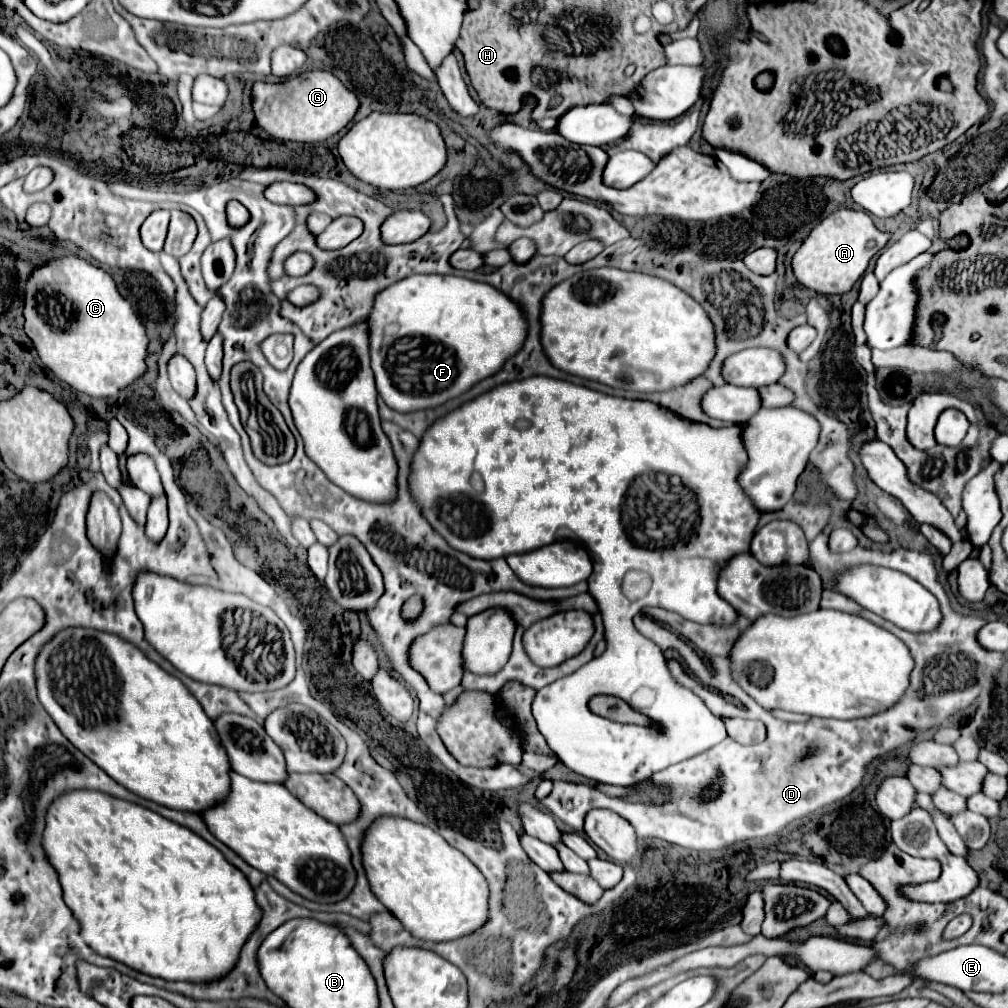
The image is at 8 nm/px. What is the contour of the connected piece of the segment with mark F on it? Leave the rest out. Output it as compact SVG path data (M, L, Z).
M411 275L403 281L387 287L385 291L381 291L375 297L375 305L369 315L369 331L371 331L371 367L375 373L375 383L377 383L379 395L393 411L413 413L413 411L439 407L439 405L447 403L449 399L463 395L479 381L495 375L495 371L499 371L499 367L503 367L503 363L507 363L507 359L511 359L511 355L515 355L515 351L519 351L519 347L523 347L523 331L527 331L527 323L523 323L523 311L519 311L519 307L515 307L515 303L511 303L511 299L507 299L507 295L503 295L499 289L491 287L489 283L479 283L479 281L471 281L471 279L457 277L457 275Z

